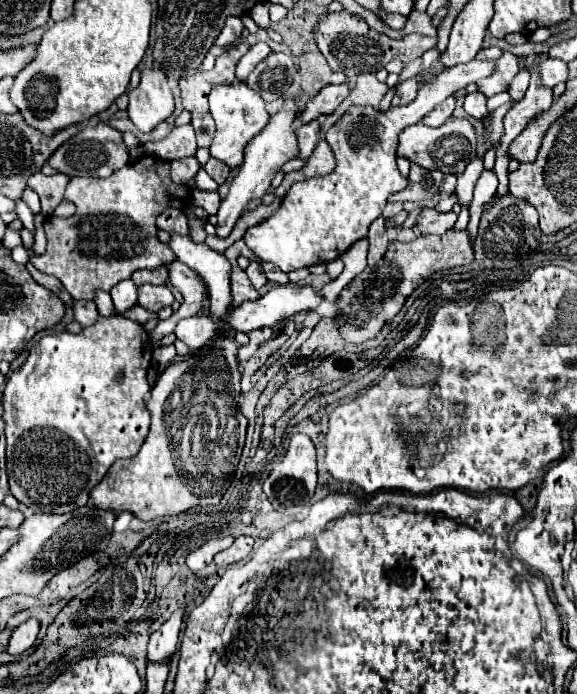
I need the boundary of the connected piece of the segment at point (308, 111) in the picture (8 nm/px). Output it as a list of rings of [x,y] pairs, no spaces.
[[[327,85],[327,87],[323,87],[315,97],[311,97],[305,103],[305,109],[299,113],[299,121],[311,123],[313,119],[317,119],[321,115],[333,113],[347,95],[349,95],[347,85]]]

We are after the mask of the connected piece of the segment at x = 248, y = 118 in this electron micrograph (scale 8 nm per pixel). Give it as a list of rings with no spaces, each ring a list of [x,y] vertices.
[[[231,83],[231,85],[217,85],[209,95],[209,109],[215,119],[217,131],[213,143],[209,147],[211,157],[227,163],[231,169],[243,163],[243,151],[247,143],[269,123],[269,113],[265,109],[265,101],[257,91],[253,91],[247,83]]]

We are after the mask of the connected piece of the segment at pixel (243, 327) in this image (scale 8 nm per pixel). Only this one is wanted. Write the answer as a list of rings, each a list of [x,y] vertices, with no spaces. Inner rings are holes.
[[[277,285],[253,303],[233,307],[229,325],[235,331],[253,331],[261,327],[275,327],[301,311],[313,311],[323,301],[323,295],[309,285]]]

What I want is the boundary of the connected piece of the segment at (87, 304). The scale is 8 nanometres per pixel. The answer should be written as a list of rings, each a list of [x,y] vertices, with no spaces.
[[[75,301],[73,303],[73,317],[77,323],[81,323],[83,327],[89,327],[95,323],[97,319],[97,307],[93,301]]]

